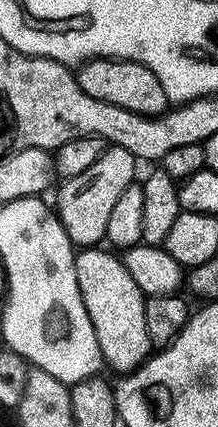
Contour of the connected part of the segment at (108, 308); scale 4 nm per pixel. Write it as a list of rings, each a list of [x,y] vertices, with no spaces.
[[[82,248],[75,253],[76,280],[88,320],[94,325],[103,363],[114,370],[122,370],[118,372],[129,372],[138,369],[152,353],[148,328],[144,324],[147,295],[143,294],[136,280],[132,280],[125,261],[117,253],[102,249]]]

